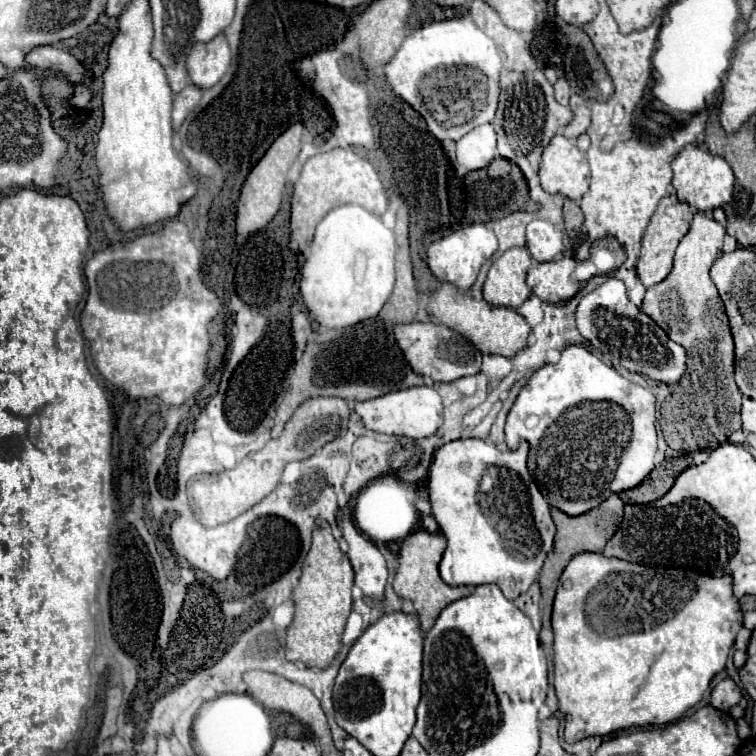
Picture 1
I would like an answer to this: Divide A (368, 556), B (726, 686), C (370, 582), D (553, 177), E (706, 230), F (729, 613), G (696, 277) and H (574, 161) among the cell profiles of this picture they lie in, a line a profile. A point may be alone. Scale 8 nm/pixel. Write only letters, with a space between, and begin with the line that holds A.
A C
B
D H
E G
F

